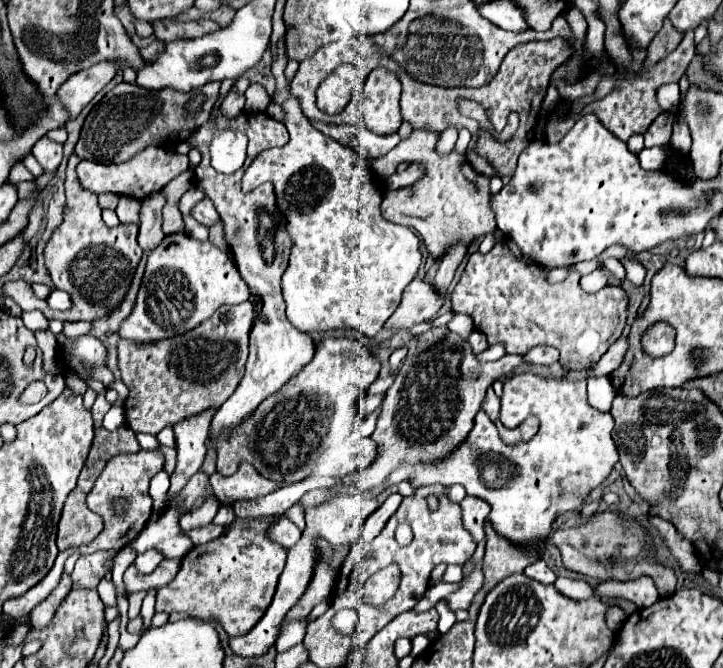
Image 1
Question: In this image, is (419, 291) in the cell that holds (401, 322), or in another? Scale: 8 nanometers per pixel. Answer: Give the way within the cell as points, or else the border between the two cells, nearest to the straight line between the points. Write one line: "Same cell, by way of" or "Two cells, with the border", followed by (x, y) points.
Same cell, by way of (409, 307)

